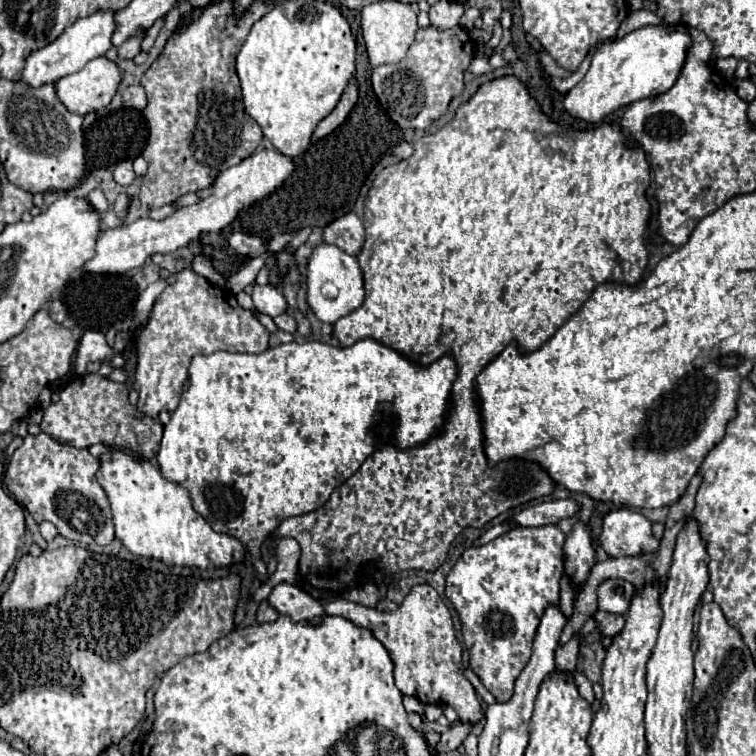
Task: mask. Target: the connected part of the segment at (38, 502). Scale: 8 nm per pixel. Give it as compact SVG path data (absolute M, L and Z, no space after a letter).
M26 435L24 443L10 457L4 483L18 503L22 503L36 523L52 521L66 539L84 545L110 545L114 541L114 525L110 501L96 481L100 461L88 449L66 447L50 435Z

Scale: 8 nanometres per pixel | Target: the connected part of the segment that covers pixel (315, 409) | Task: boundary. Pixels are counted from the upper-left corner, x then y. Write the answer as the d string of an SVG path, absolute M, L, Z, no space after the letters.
M362 339L350 347L336 347L336 345L328 345L322 341L292 341L286 345L270 347L258 355L228 353L228 351L216 351L212 355L196 355L190 363L188 385L184 385L184 389L182 389L180 403L178 403L176 411L172 413L170 423L164 427L164 437L162 437L160 451L158 451L156 459L158 459L162 475L168 481L178 483L190 491L194 511L198 511L216 533L226 533L230 537L236 537L238 541L242 541L248 547L248 551L252 553L252 561L254 561L254 569L256 569L258 577L266 579L268 571L266 571L266 565L262 565L260 545L278 529L278 525L288 517L304 515L304 513L310 513L310 511L322 507L328 501L330 493L358 471L358 467L364 463L364 459L368 455L372 455L376 451L376 445L380 443L380 437L374 433L374 427L378 427L380 421L396 421L396 423L392 423L390 443L396 445L398 449L410 449L410 447L422 445L428 439L432 439L434 435L438 435L446 423L446 415L450 409L450 391L452 391L456 377L458 377L458 367L450 353L436 359L434 363L422 367L422 365L406 359L398 351L378 343L376 339Z

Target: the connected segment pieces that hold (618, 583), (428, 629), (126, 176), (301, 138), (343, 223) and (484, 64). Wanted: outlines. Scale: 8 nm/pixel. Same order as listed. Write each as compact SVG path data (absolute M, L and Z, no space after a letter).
M606 579L598 587L598 609L624 615L630 607L630 595L634 593L634 585L624 579Z
M414 585L394 613L382 613L342 597L324 603L324 611L328 615L342 615L358 627L368 627L374 633L374 637L388 649L396 665L396 687L404 695L416 697L424 705L450 705L458 713L460 721L466 721L470 725L480 723L480 719L484 717L480 701L472 683L460 673L462 647L454 635L452 615L444 601L438 597L436 589L432 589L430 585Z
M122 161L114 167L114 179L116 183L120 183L122 187L128 187L132 185L132 181L136 179L134 177L134 171L132 171L132 161Z
M288 1L252 25L238 55L236 69L242 81L246 113L262 127L264 137L268 137L280 153L296 157L306 151L316 125L338 105L340 95L352 81L356 71L356 41L348 21L334 5L324 1Z
M353 211L332 221L324 229L324 243L332 243L348 255L358 255L365 242L363 220Z
M475 57L469 65L467 72L475 76L489 73L492 70L489 62L485 58Z

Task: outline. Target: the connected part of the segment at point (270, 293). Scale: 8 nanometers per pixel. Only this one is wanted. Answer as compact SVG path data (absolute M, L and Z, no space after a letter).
M254 285L252 299L254 299L256 311L270 315L270 317L278 317L278 315L286 313L286 309L288 309L288 303L286 303L286 297L282 295L282 291L272 285L264 285L264 287Z

